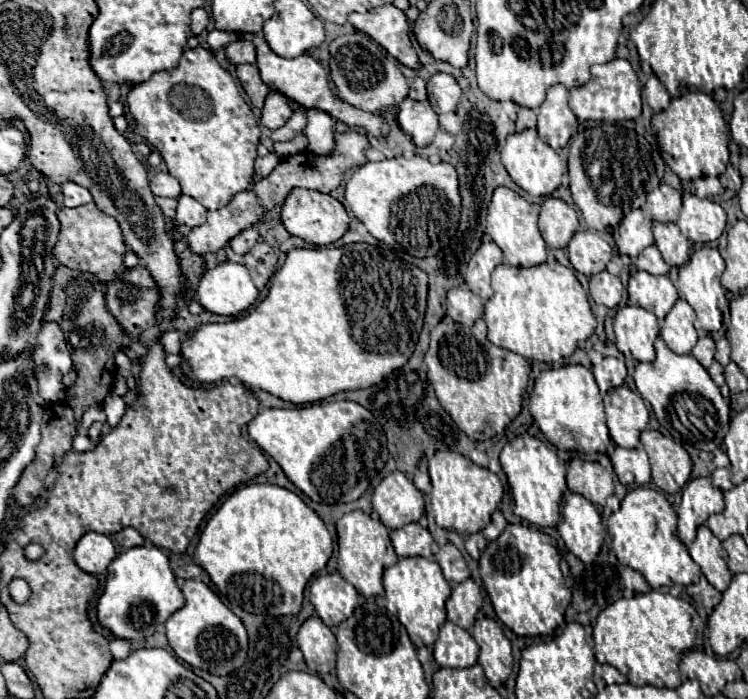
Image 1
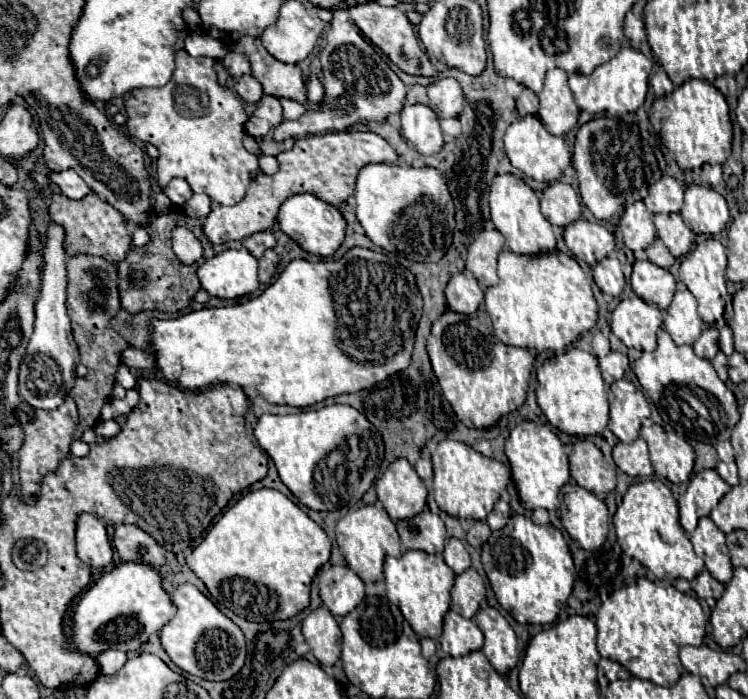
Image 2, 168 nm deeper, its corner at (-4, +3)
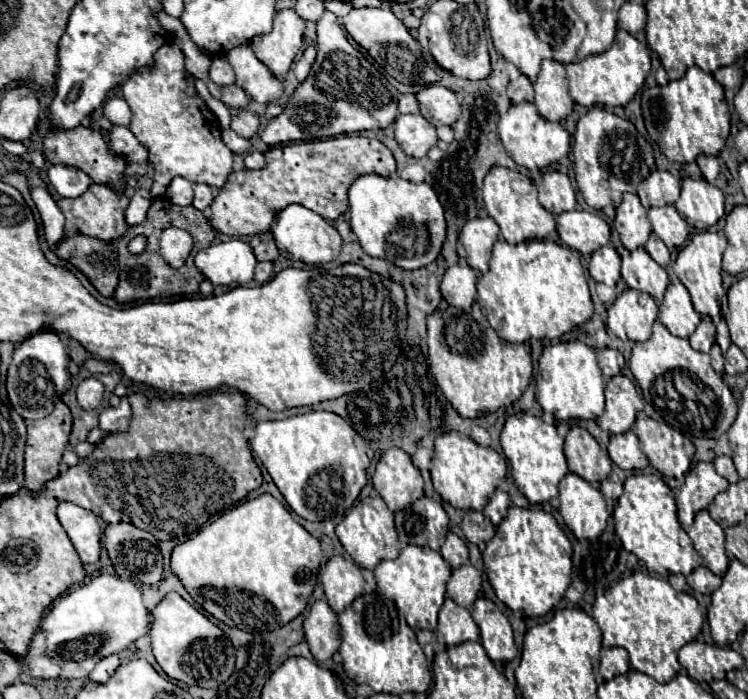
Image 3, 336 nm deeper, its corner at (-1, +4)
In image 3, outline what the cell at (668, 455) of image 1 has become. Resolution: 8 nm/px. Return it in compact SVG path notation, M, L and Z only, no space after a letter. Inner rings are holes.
M639 415L633 425L649 463L669 479L683 479L695 455L693 443L666 422Z

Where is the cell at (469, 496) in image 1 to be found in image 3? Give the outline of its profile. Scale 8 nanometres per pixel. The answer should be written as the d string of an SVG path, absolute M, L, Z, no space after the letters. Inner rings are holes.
M457 431L443 433L435 439L435 455L431 463L431 479L435 491L441 495L443 501L451 503L455 509L483 511L489 497L507 473L507 461L497 451L481 447L467 435Z

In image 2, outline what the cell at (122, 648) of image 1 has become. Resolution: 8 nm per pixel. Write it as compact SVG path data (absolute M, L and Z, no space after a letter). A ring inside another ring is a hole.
M108 650L104 654L100 654L96 658L96 664L98 664L98 676L112 676L116 674L126 662L126 654L120 652L120 650Z

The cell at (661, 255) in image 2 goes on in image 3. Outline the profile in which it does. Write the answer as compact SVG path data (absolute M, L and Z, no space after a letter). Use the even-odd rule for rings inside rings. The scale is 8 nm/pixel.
M651 233L649 241L645 243L645 251L647 251L647 253L649 253L661 267L665 267L665 265L671 261L671 255L669 255L665 243L663 243L655 233Z

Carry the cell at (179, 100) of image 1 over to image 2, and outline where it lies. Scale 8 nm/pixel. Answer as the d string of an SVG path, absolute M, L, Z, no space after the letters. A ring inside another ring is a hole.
M178 50L172 80L162 88L132 90L126 98L126 112L128 132L140 142L154 144L160 152L156 160L160 188L164 188L172 178L182 178L194 192L204 192L224 206L232 206L244 198L246 188L258 170L258 156L246 152L242 146L242 138L246 134L244 120L248 120L248 114L242 108L242 100L230 88L218 84L212 58L192 58L186 50Z

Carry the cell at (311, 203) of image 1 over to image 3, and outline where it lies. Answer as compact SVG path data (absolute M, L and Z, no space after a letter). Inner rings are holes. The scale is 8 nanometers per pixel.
M297 203L287 205L283 211L279 211L275 215L271 233L273 233L273 239L279 247L279 253L287 259L297 259L297 261L303 261L303 263L313 263L313 265L323 265L323 263L329 263L329 261L337 259L337 255L341 251L339 231L327 219L323 219L315 211L311 211L303 205L297 205Z

